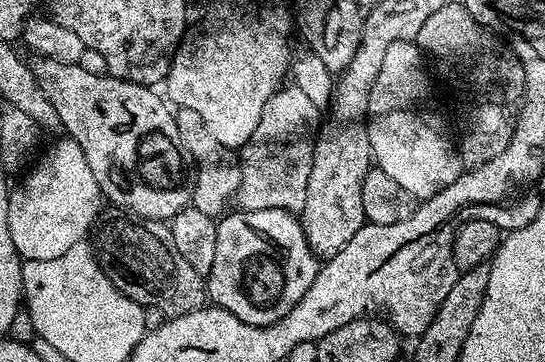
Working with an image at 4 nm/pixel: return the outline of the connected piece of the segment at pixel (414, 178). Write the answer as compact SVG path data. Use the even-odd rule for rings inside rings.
M416 41L396 42L391 44L391 48L387 48L387 52L383 55L383 64L379 64L379 76L375 76L375 88L371 88L371 100L369 101L369 139L371 140L371 148L373 149L373 162L376 169L387 172L387 176L391 176L391 180L395 180L404 190L408 192L412 198L424 200L435 196L443 188L447 188L451 184L455 184L455 180L463 173L463 163L458 147L449 139L449 130L445 127L445 118L437 111L437 106L433 103L433 86L429 83L429 74L425 71L425 62L427 66L427 58Z

